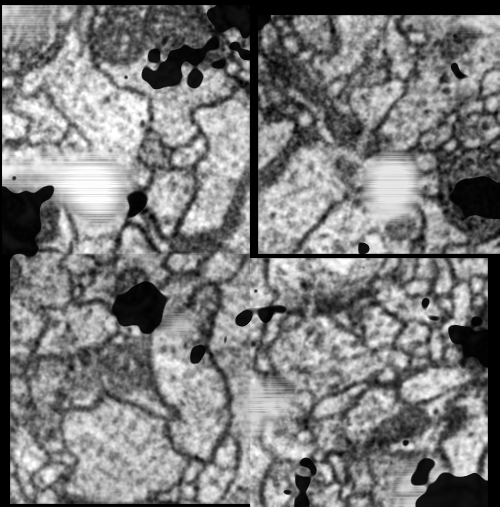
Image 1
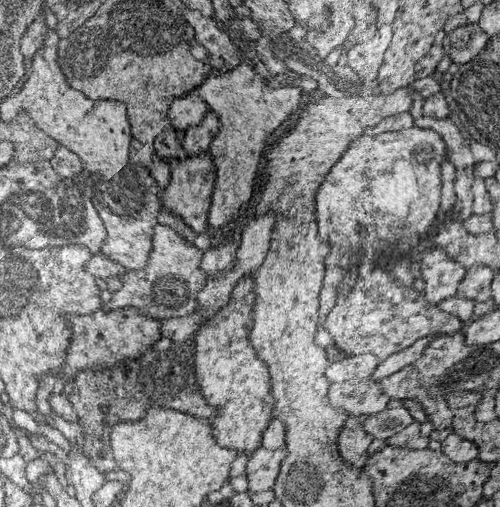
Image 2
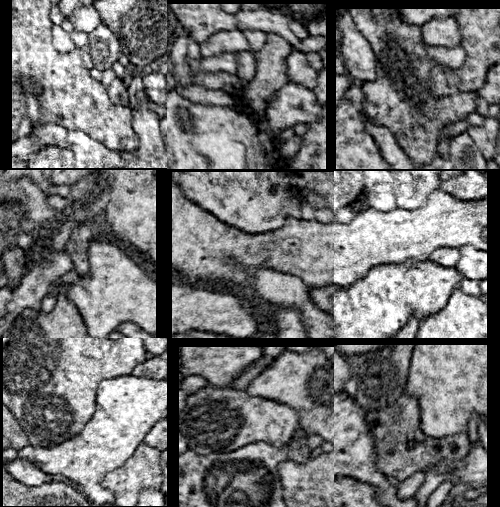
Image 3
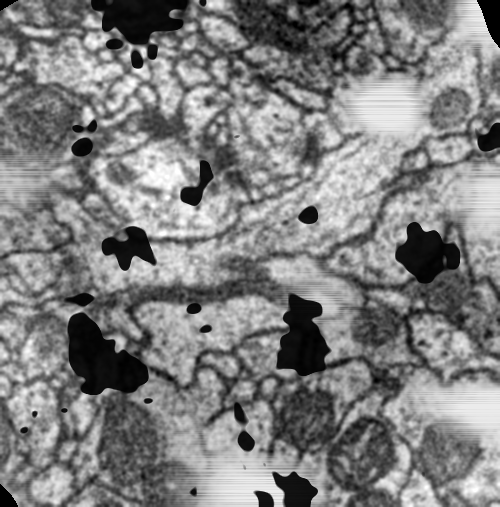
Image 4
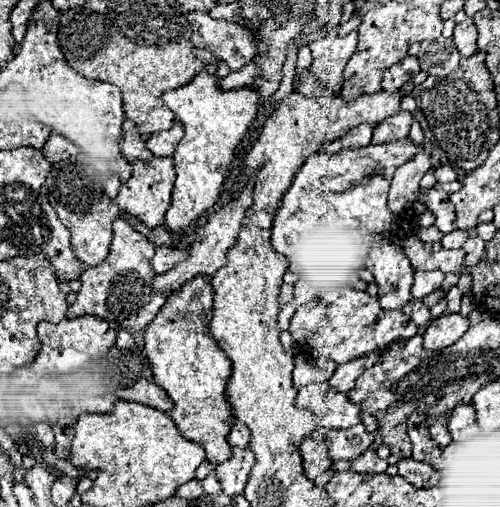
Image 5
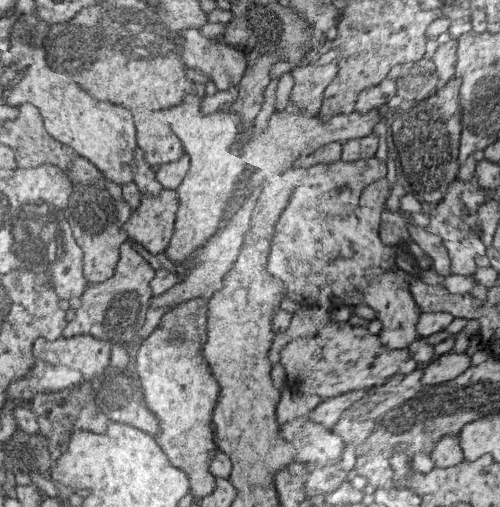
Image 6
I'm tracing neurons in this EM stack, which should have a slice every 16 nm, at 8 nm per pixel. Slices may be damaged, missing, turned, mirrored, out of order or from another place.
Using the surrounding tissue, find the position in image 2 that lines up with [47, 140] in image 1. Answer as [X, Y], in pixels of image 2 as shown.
[37, 159]

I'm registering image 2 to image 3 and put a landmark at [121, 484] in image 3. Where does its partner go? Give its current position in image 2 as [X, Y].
[18, 126]

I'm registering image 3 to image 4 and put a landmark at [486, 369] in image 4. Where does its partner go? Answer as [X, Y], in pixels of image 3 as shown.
[370, 485]

